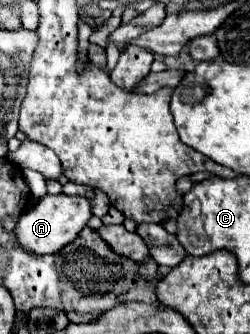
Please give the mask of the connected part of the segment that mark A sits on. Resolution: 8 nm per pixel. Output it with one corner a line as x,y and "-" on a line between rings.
46,194
34,208
28,208
18,224
16,224
16,240
24,250
34,254
56,254
68,242
76,238
76,234
88,224
92,218
92,204
84,196
68,196
68,194

